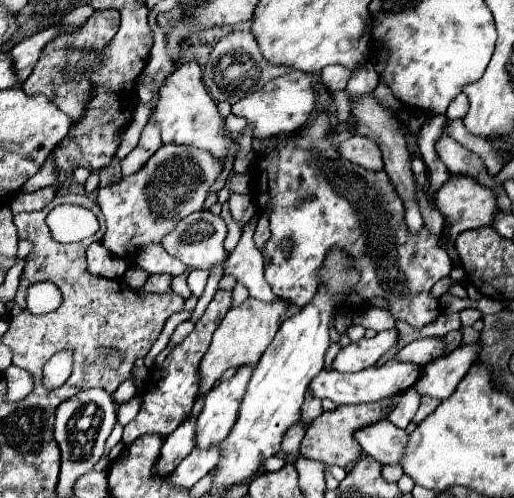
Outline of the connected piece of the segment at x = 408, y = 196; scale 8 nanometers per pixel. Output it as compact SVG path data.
M365 95L365 97L359 97L355 101L355 107L351 111L351 115L357 119L357 127L355 131L359 135L367 135L369 139L373 139L381 153L383 153L383 163L385 163L385 171L389 173L389 179L391 183L395 185L397 193L401 195L403 203L405 203L405 221L407 221L407 227L409 231L419 231L423 227L423 219L421 219L421 213L419 213L419 205L417 205L417 199L415 199L415 177L413 177L413 171L411 171L411 157L409 157L409 151L407 151L407 145L405 145L405 137L403 133L399 131L397 127L397 121L393 117L393 111L391 109L383 109L375 99L373 95Z

